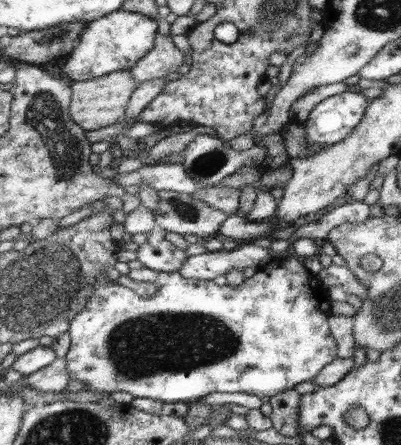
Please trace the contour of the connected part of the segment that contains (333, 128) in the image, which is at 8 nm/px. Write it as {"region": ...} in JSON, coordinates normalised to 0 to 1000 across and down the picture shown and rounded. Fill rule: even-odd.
{"region":[[[858,204],[796,229],[773,252],[756,285],[773,324],[825,328],[875,301],[913,261],[925,225],[903,207]]]}

